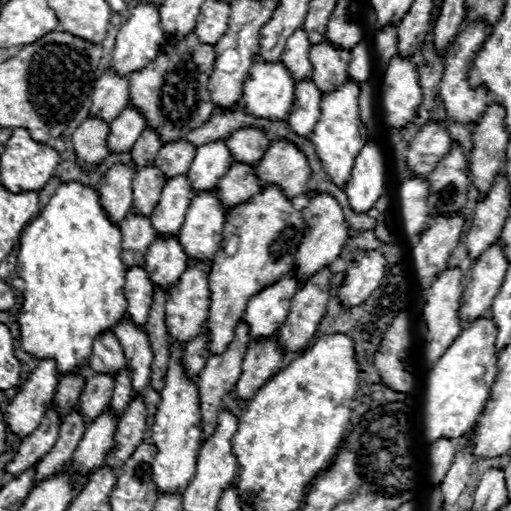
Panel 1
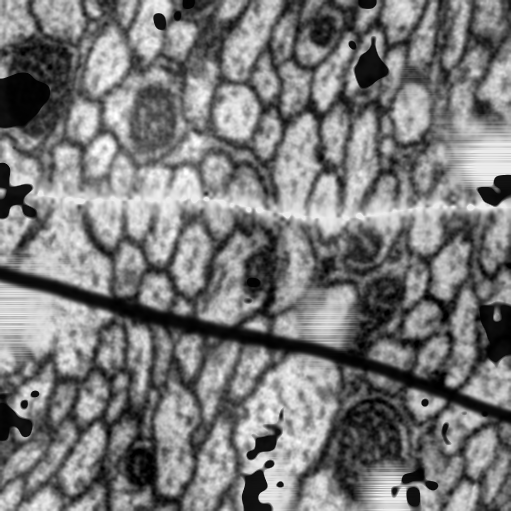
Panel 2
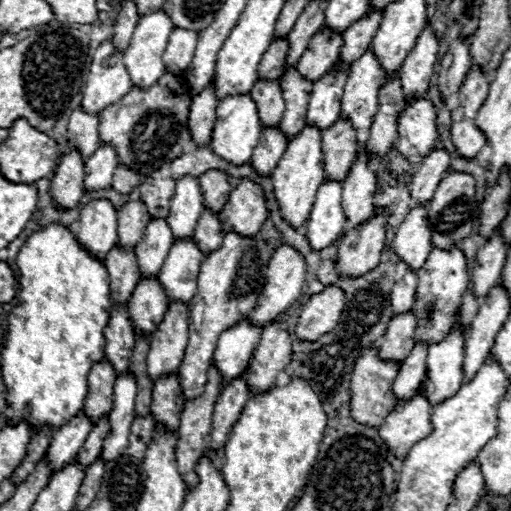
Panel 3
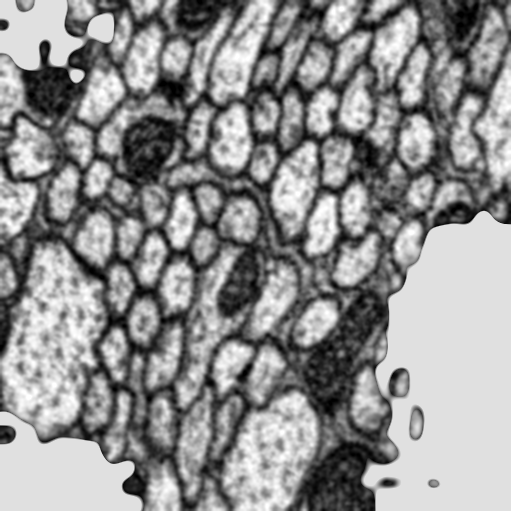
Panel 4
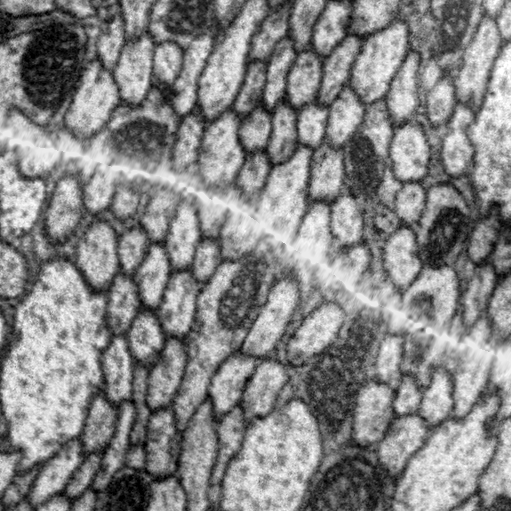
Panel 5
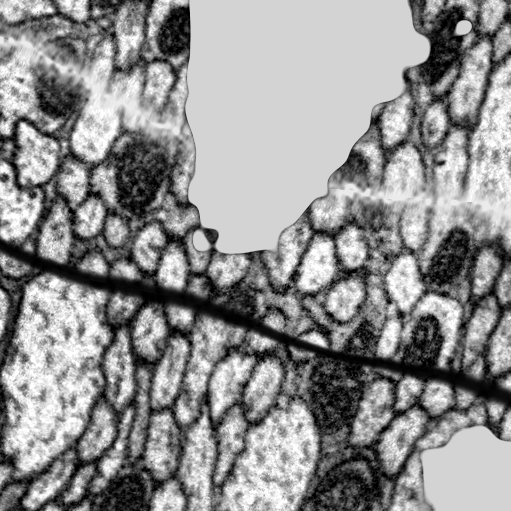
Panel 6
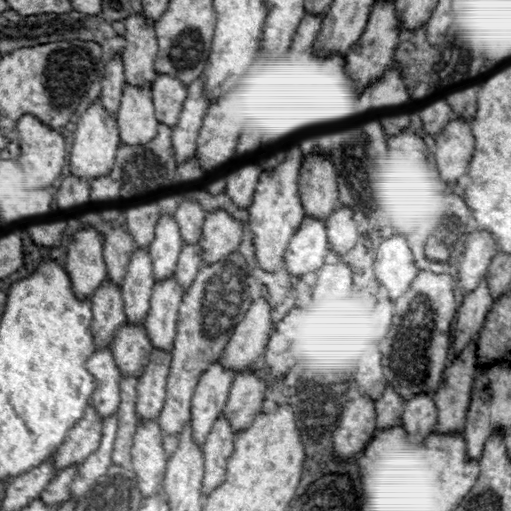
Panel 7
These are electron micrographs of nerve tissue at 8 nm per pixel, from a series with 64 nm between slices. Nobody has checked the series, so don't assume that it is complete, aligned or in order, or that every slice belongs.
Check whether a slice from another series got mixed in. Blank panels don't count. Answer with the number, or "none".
none

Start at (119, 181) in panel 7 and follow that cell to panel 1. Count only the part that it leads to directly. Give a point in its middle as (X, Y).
(172, 89)

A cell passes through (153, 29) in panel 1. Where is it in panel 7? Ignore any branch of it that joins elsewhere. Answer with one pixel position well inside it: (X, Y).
(96, 141)

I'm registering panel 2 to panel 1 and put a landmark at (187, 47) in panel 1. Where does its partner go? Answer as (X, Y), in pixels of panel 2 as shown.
(159, 57)

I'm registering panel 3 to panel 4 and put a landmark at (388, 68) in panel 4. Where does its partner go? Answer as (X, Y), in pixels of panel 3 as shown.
(388, 68)

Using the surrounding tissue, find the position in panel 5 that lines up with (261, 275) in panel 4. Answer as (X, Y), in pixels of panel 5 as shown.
(267, 277)

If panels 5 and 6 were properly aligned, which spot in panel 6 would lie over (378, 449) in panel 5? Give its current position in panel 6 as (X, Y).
(384, 434)

